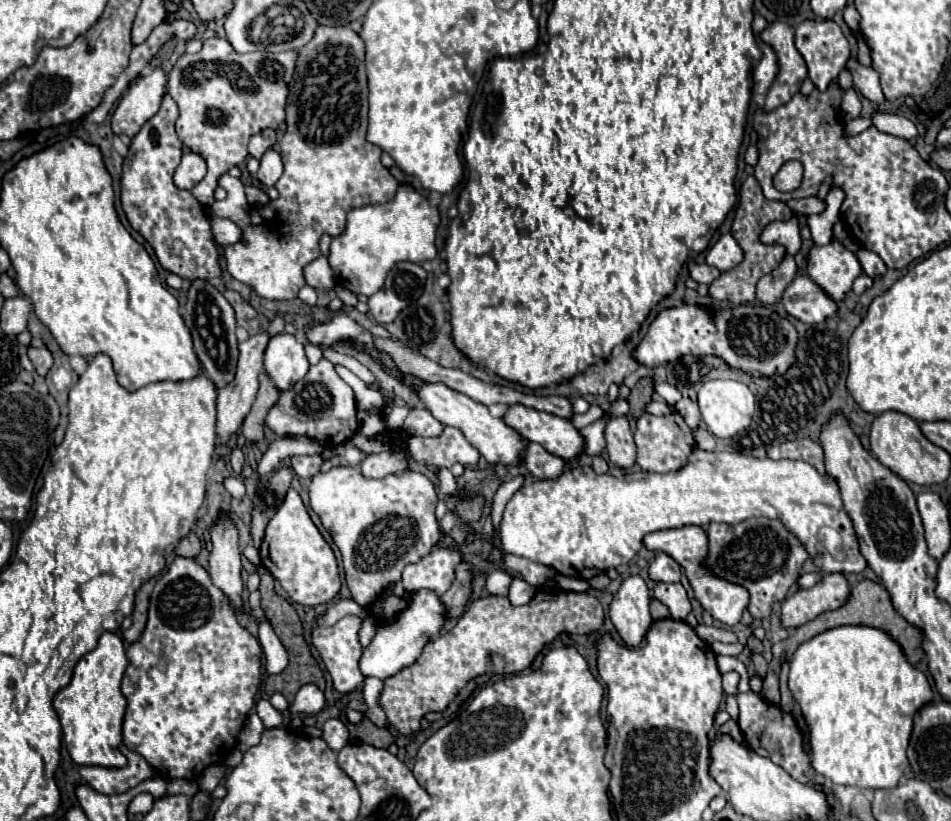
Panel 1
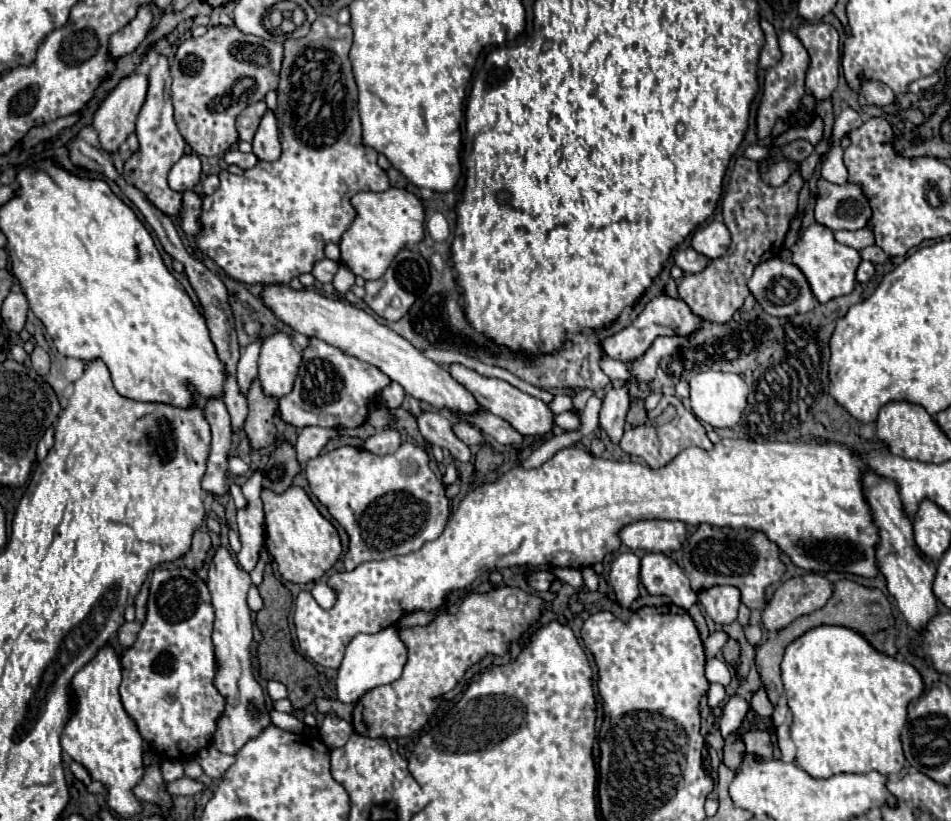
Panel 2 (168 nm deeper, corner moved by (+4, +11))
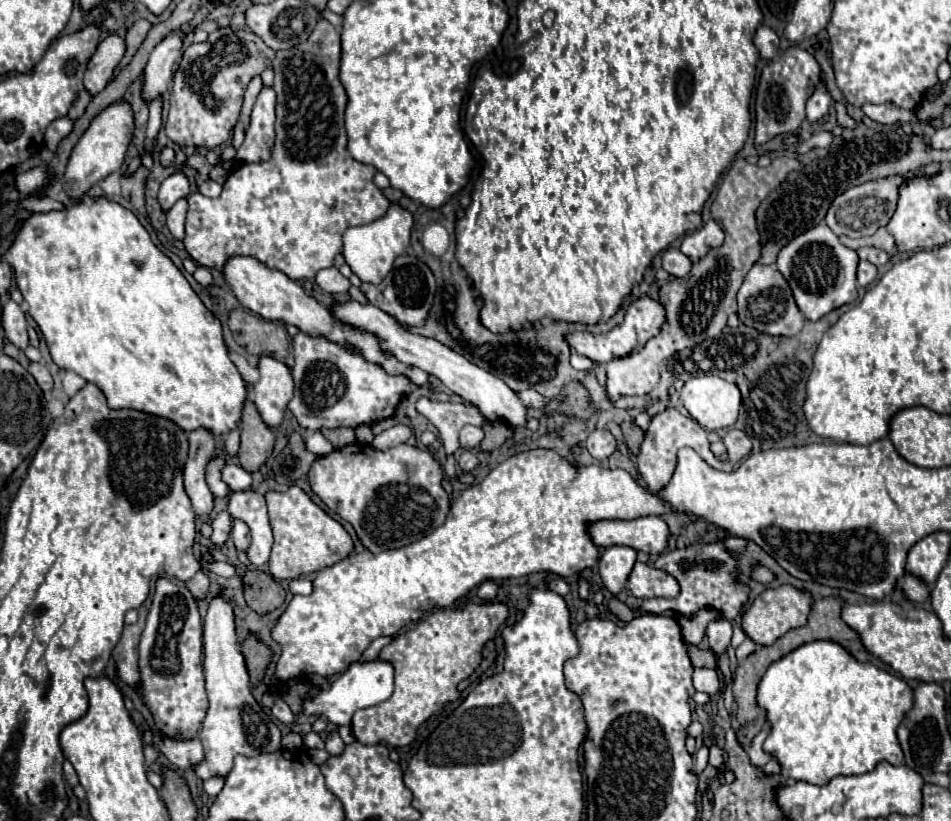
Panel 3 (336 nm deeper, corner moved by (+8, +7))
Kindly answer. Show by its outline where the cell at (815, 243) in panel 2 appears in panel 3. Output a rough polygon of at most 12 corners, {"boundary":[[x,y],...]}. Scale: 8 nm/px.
{"boundary":[[825,223],[789,241],[777,269],[817,321],[857,297],[857,253]]}

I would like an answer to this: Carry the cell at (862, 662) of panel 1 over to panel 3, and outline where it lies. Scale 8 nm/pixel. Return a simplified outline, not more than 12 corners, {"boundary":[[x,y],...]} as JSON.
{"boundary":[[835,641],[775,661],[757,701],[783,775],[903,765],[913,691]]}

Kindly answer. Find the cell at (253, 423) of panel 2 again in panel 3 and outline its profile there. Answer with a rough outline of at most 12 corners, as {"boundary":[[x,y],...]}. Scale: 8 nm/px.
{"boundary":[[253,401],[241,417],[239,465],[257,471],[271,455],[275,429]]}

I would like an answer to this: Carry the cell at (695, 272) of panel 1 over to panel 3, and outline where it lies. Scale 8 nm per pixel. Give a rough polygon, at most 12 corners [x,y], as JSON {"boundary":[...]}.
{"boundary":[[679,249],[663,253],[663,269],[687,277],[693,263]]}

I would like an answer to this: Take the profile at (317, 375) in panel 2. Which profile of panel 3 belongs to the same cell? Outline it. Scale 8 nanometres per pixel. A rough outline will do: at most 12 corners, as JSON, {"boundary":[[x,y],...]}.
{"boundary":[[293,337],[303,429],[371,425],[415,385],[323,337]]}

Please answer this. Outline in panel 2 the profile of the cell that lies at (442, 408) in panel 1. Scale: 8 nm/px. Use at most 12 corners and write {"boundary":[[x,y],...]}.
{"boundary":[[265,285],[261,301],[307,337],[379,367],[437,409],[477,411],[447,369],[363,309]]}

